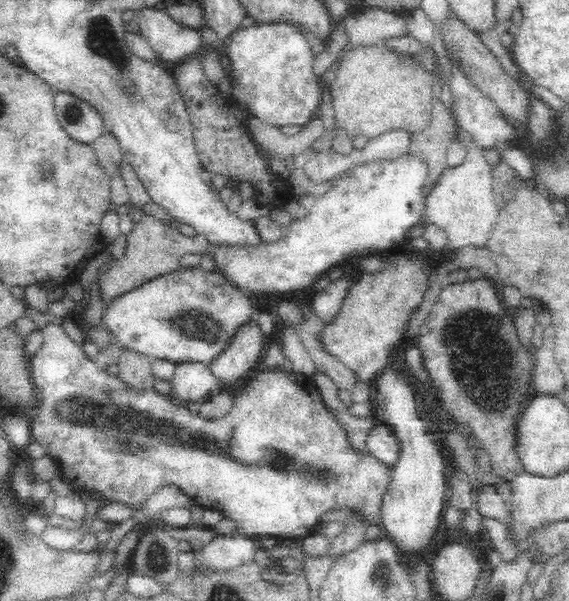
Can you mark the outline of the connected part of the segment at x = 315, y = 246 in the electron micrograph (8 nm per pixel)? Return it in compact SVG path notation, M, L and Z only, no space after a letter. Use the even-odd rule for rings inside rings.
M409 150L395 158L373 157L355 163L328 182L329 188L321 196L308 199L307 214L303 218L292 219L287 231L275 242L253 249L249 255L237 249L225 253L223 249L214 248L215 263L222 266L228 281L248 294L296 291L313 285L341 262L347 262L355 256L371 257L391 250L406 239L411 239L411 228L424 225L427 198L435 186L435 182L431 181L431 163L427 161L427 155Z

